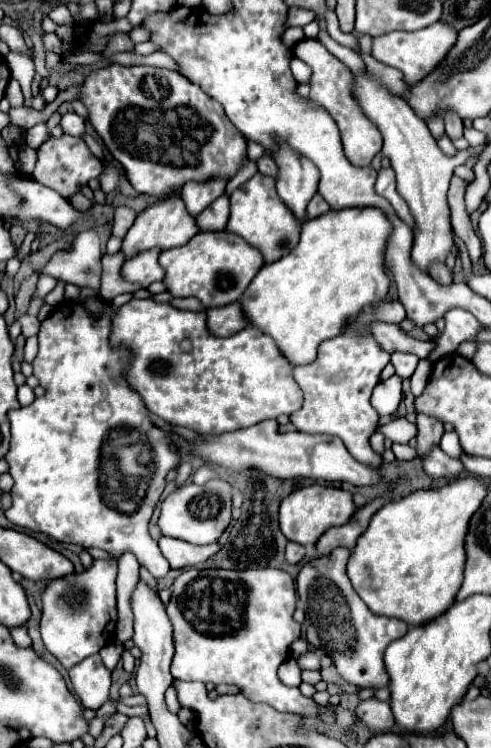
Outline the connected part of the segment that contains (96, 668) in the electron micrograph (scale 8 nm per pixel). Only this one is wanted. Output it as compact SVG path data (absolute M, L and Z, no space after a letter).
M99 654L89 656L89 658L81 660L79 664L75 664L69 670L69 680L85 708L97 710L105 702L109 702L111 672L103 666Z

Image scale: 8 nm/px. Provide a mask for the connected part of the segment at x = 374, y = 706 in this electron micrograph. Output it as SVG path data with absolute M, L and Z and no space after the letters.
M369 698L359 704L355 710L361 724L369 726L375 732L389 732L391 730L391 706L377 698Z

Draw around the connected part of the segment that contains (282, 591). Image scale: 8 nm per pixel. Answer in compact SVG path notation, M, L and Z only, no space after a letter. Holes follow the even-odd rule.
M187 568L183 570L175 584L173 596L169 602L169 618L173 622L173 646L175 656L171 664L171 674L175 680L189 680L189 682L211 682L211 684L231 684L237 686L239 692L249 698L251 702L269 704L277 712L293 712L303 716L303 712L319 712L319 706L305 698L299 688L285 686L279 676L277 668L285 662L289 646L301 638L301 624L293 620L293 612L297 606L295 582L293 578L279 568L253 568L253 570L197 570ZM213 580L225 580L225 594L217 596L211 588Z

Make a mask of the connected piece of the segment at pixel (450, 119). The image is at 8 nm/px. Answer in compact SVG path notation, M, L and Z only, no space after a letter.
M453 110L445 112L445 132L451 140L463 136L463 120Z

